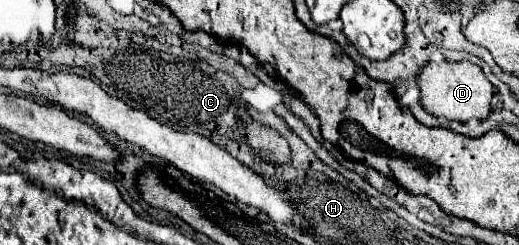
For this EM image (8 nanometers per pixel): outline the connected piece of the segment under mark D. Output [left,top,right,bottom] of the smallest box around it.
[417,61,493,123]

